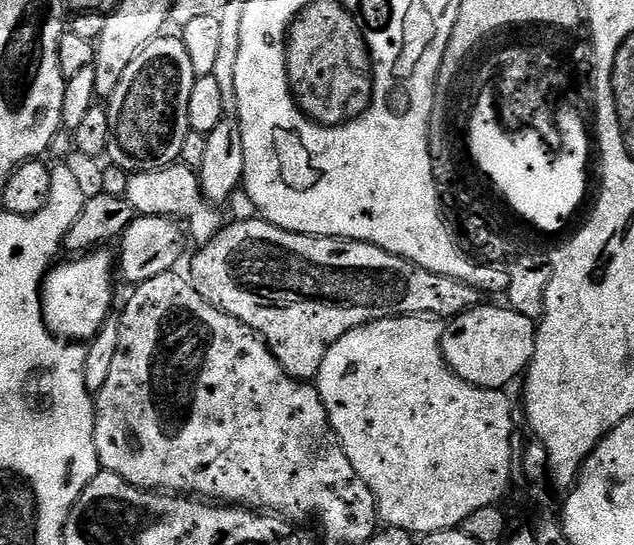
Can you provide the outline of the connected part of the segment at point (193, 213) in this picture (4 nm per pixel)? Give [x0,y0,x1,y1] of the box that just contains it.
[125,164,223,245]

